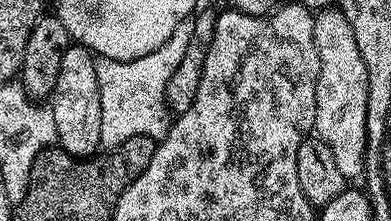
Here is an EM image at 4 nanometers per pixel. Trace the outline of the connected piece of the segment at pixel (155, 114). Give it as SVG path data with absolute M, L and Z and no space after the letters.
M194 18L183 19L181 25L173 29L173 37L169 37L161 49L145 53L145 57L137 57L133 61L96 58L97 89L101 93L100 148L114 149L134 135L162 137L167 134L169 112L165 101L165 85L169 85L169 76L173 74L173 69L177 69L181 56L185 54L185 45L189 45L194 24Z

